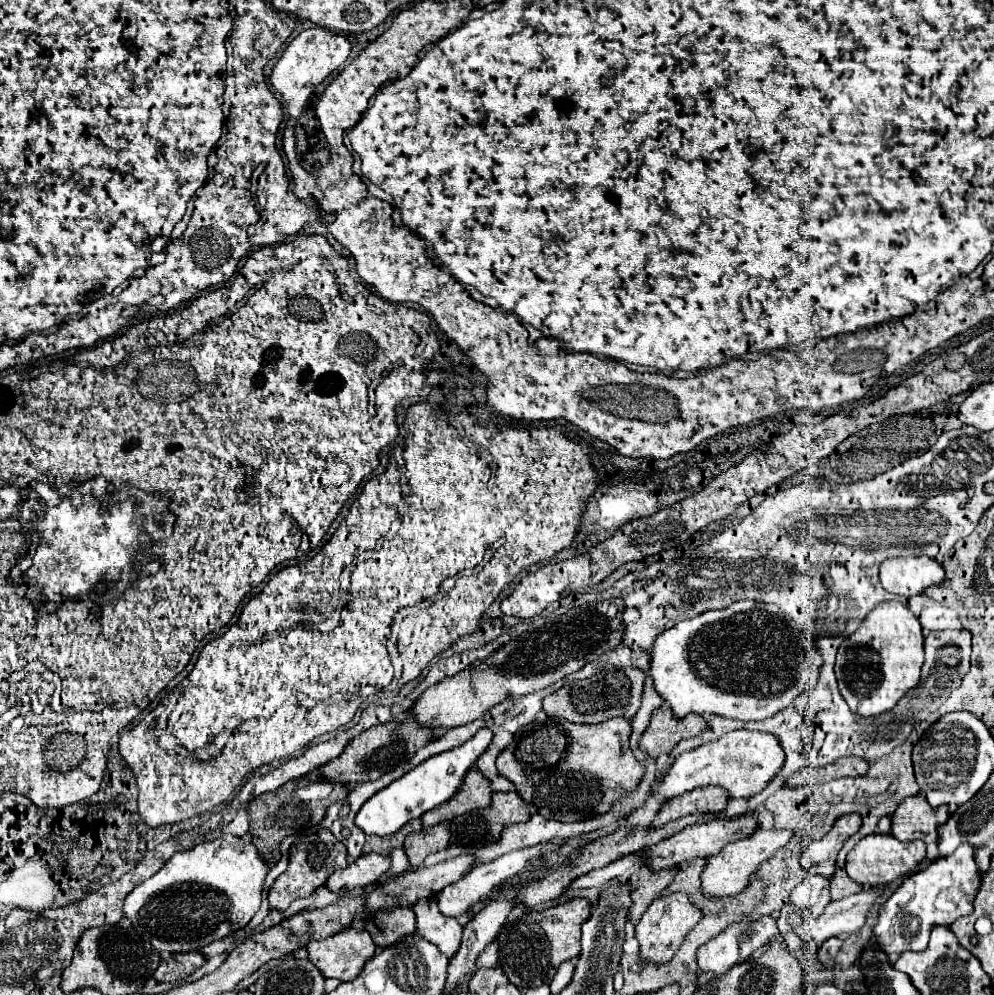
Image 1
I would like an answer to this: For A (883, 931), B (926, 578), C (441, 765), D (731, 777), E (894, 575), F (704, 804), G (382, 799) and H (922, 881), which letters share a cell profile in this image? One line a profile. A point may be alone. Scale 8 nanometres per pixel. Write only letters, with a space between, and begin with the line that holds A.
A H
B E
C G
D
F

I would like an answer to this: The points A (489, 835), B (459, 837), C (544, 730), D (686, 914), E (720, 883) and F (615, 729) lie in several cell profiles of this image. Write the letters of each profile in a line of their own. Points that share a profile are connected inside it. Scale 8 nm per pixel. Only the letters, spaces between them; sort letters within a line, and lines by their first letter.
A B
C F
D
E

